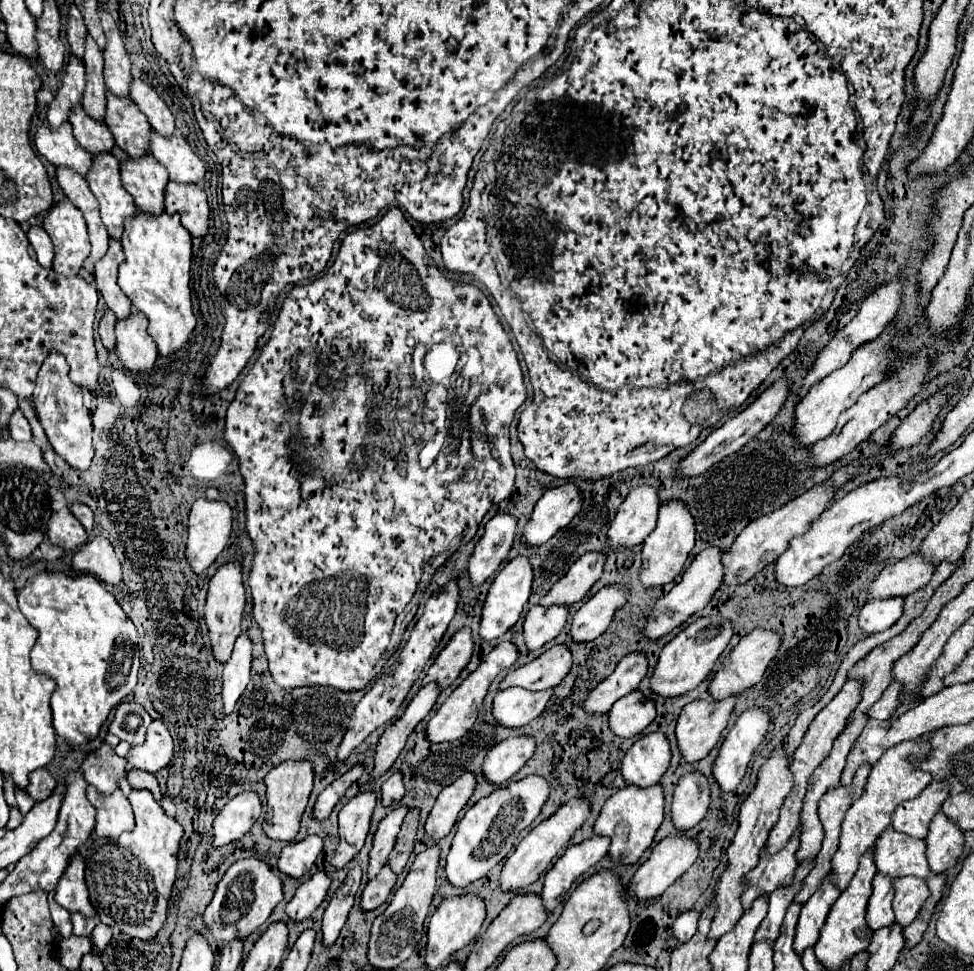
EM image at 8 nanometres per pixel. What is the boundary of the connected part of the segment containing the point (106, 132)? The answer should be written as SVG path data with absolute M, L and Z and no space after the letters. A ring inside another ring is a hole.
M82 105L72 107L68 121L74 127L76 141L88 153L92 153L92 155L110 153L110 149L114 147L114 137L110 133L110 129L104 125L104 121L96 121L96 119L88 117L88 113L84 113Z

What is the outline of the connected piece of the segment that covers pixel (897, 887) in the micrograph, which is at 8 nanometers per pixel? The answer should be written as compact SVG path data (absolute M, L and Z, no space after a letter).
M898 877L894 881L894 901L892 901L896 921L902 927L910 925L916 919L916 913L920 911L926 897L928 897L928 887L926 887L924 879Z

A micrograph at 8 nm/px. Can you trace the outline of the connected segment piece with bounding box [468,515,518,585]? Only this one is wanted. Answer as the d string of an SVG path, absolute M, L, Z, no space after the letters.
M496 515L486 523L484 535L476 543L468 561L468 577L472 585L482 585L508 555L516 533L516 523L516 517L510 515Z

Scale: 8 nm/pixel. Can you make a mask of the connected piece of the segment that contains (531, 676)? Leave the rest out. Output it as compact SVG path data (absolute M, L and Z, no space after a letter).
M556 645L524 667L512 669L500 683L500 689L508 687L524 687L528 691L544 691L552 689L566 677L572 667L572 657L566 645Z

